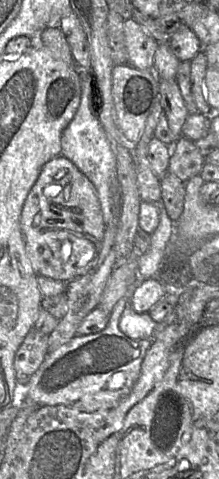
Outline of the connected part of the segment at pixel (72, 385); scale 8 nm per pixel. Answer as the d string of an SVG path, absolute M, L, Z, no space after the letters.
M131 292L116 303L102 331L76 335L66 344L48 352L22 394L39 407L63 405L90 413L115 407L136 383L142 361L153 342L152 338L134 340L121 331L119 322L130 298Z

